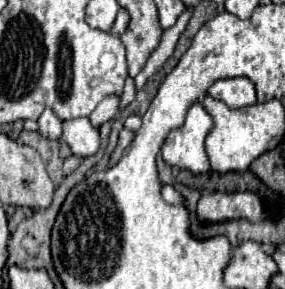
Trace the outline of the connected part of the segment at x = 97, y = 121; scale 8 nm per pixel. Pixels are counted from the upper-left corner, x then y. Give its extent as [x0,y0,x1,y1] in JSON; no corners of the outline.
[90,94,120,126]

